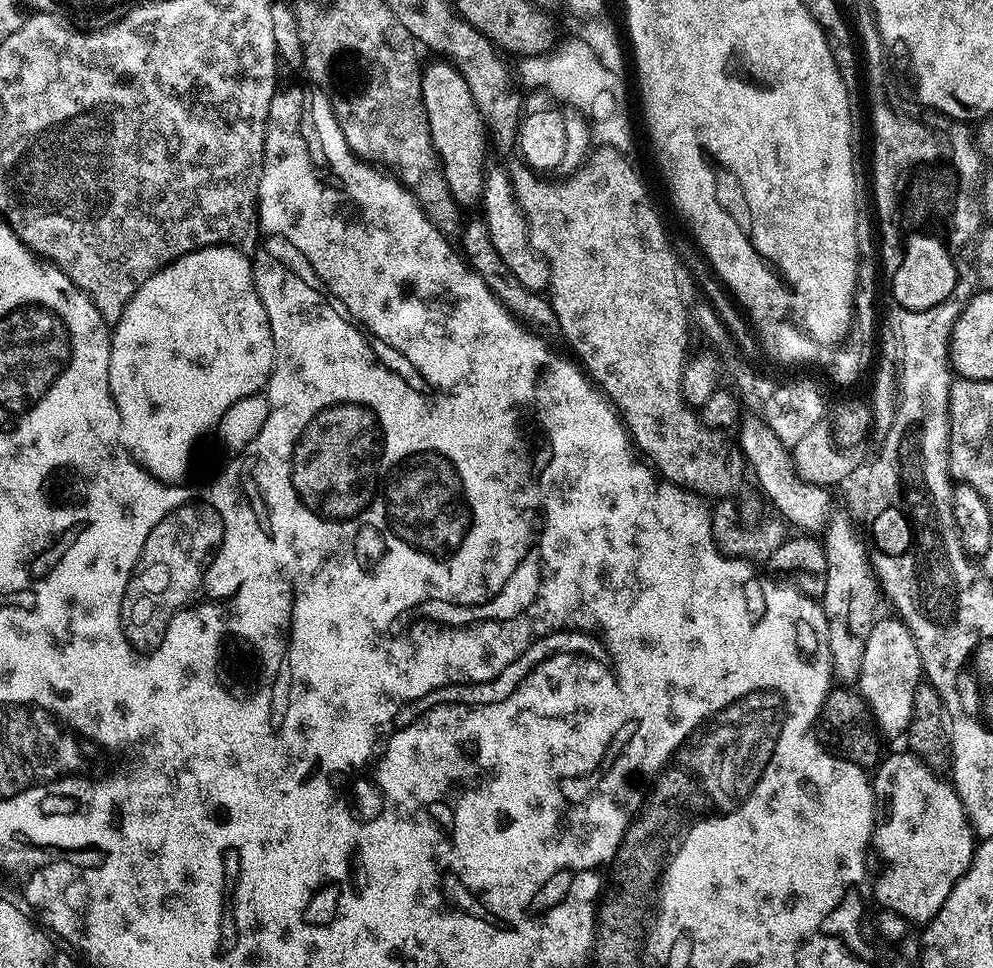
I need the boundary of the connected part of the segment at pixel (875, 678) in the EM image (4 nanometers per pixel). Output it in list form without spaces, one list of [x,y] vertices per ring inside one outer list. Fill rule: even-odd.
[[[877,619],[870,630],[870,638],[866,642],[866,654],[862,654],[862,670],[858,677],[858,691],[868,703],[877,725],[885,737],[907,733],[908,723],[914,710],[914,690],[922,683],[921,659],[912,631],[903,619]]]

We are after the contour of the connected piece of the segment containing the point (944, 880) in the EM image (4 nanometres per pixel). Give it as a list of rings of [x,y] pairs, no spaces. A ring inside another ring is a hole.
[[[903,751],[893,756],[885,755],[875,769],[876,776],[874,772],[874,792],[882,798],[882,815],[874,829],[874,848],[880,851],[888,867],[876,884],[876,896],[884,903],[885,909],[903,916],[905,921],[927,922],[938,914],[942,902],[946,902],[950,890],[970,866],[974,851],[974,831],[955,787],[945,777],[944,781],[939,771],[929,768],[924,761],[913,756],[911,751]]]

